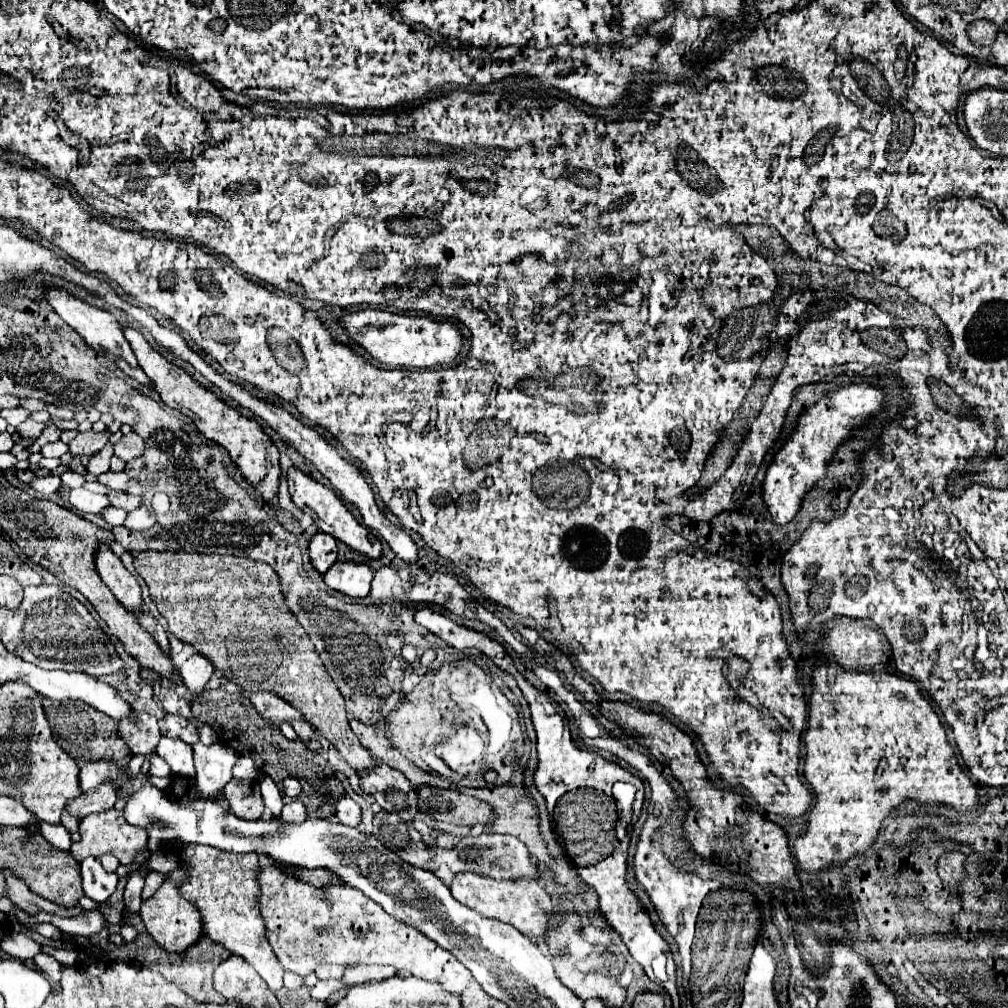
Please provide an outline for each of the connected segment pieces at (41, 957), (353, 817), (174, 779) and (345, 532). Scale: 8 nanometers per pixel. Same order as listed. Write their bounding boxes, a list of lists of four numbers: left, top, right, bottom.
[[34,953,60,981],[336,797,362,827],[164,775,198,803],[286,467,382,559]]

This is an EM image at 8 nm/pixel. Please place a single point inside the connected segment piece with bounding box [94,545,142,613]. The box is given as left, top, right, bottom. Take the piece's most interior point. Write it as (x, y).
(120, 581)

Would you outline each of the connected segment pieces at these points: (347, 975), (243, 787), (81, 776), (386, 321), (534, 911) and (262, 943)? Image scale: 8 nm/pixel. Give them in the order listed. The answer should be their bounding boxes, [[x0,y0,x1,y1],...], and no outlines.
[[341,965,396,985],[224,779,264,821],[78,761,128,791],[342,309,462,369],[450,873,554,943],[164,841,284,991]]

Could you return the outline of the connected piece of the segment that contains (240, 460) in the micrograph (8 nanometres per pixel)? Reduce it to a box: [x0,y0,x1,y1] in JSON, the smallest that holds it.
[124,327,280,503]

